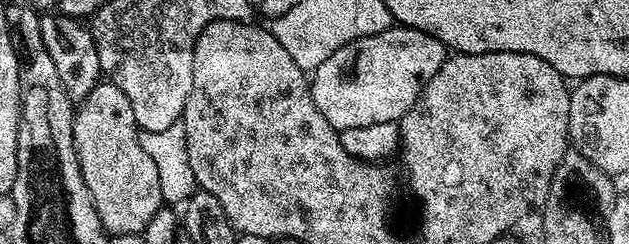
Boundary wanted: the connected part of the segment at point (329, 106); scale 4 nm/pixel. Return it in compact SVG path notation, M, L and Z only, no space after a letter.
M393 25L382 33L342 45L310 75L314 105L337 131L362 125L396 123L414 105L426 81L444 64L446 48L430 33L413 27Z

